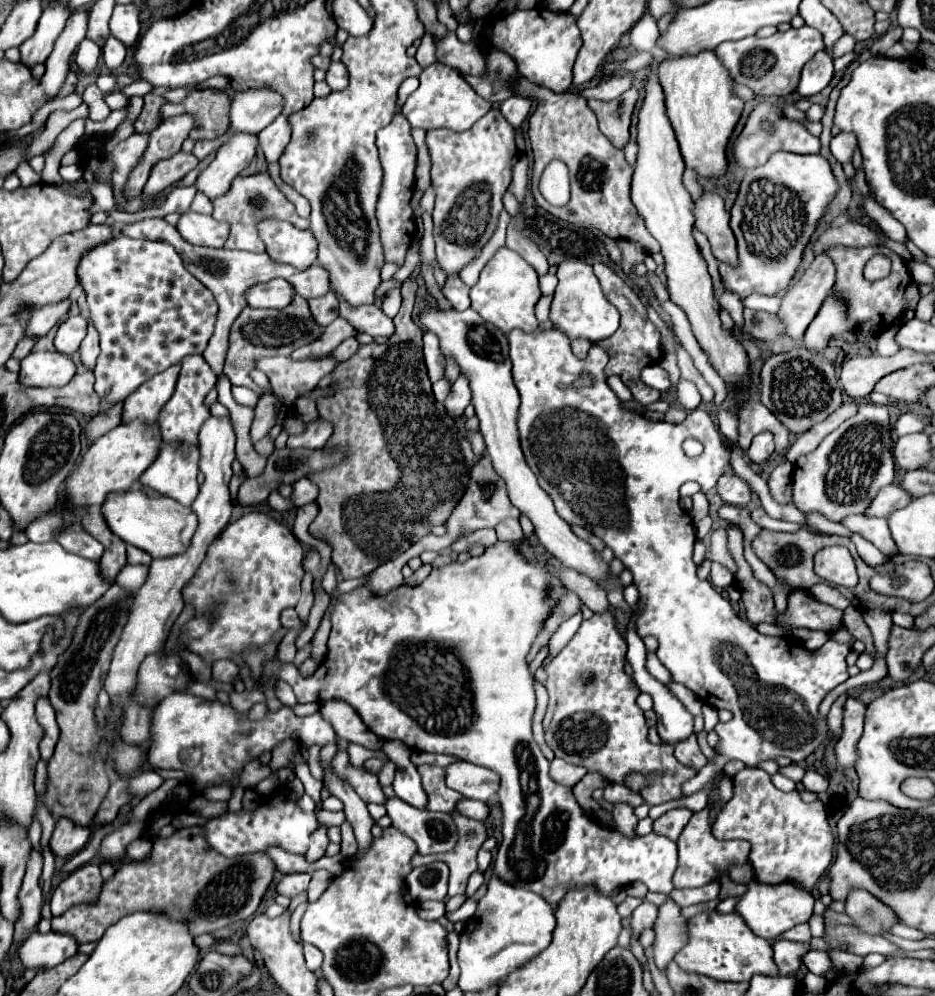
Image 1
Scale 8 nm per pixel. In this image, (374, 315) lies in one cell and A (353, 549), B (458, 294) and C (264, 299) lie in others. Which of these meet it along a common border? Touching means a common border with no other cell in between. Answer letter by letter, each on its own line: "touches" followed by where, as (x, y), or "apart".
A: touches (394, 329)
B: apart
C: apart

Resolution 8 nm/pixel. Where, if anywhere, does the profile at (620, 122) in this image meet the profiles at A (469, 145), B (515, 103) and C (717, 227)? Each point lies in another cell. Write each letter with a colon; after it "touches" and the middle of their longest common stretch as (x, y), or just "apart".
A: apart
B: apart
C: apart

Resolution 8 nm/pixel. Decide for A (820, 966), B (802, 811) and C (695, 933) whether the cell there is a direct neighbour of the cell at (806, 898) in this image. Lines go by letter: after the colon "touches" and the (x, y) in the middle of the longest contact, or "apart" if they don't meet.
A: apart
B: touches (783, 882)
C: touches (750, 928)

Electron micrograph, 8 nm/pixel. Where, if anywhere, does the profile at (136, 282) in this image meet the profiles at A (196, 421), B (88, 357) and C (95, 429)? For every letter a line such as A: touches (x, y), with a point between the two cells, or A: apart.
A: touches (190, 355)
B: touches (98, 336)
C: touches (110, 408)

